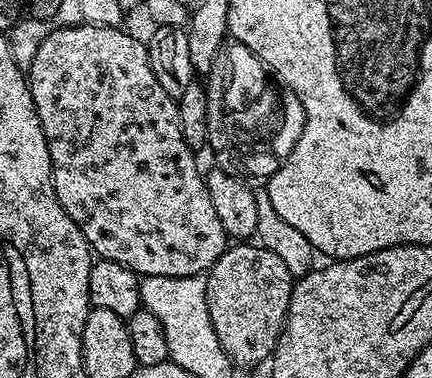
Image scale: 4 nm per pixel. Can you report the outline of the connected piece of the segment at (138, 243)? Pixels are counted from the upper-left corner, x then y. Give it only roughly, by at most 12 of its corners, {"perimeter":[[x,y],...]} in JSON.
{"perimeter":[[82,22],[27,79],[100,259],[199,276],[227,237],[177,101]]}

